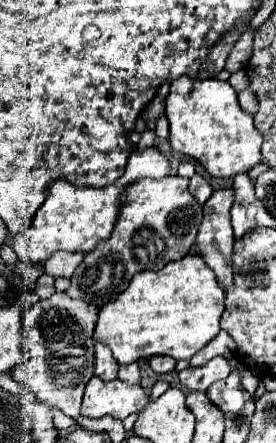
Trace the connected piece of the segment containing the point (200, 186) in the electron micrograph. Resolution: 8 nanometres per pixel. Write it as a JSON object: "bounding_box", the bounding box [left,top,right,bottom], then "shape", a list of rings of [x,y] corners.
{"bounding_box":[189,174,213,204],"shape":[[[195,174],[195,176],[191,178],[189,190],[191,190],[191,194],[197,198],[197,202],[201,202],[201,204],[205,204],[205,202],[209,200],[209,196],[213,194],[211,184],[209,184],[203,176],[199,176],[199,174]]]}

